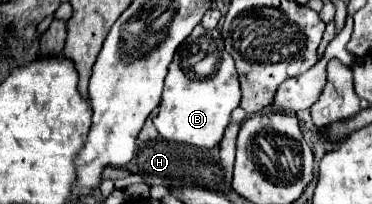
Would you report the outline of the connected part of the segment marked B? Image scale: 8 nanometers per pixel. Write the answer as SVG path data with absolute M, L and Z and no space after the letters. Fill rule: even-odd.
M198 25L192 35L176 49L174 61L168 67L160 113L154 119L158 133L174 143L188 143L200 149L212 149L222 141L224 129L230 123L230 115L239 103L240 83L234 59L222 49L222 39L216 31L206 31L202 25ZM210 49L216 55L214 75L196 77L194 65Z

